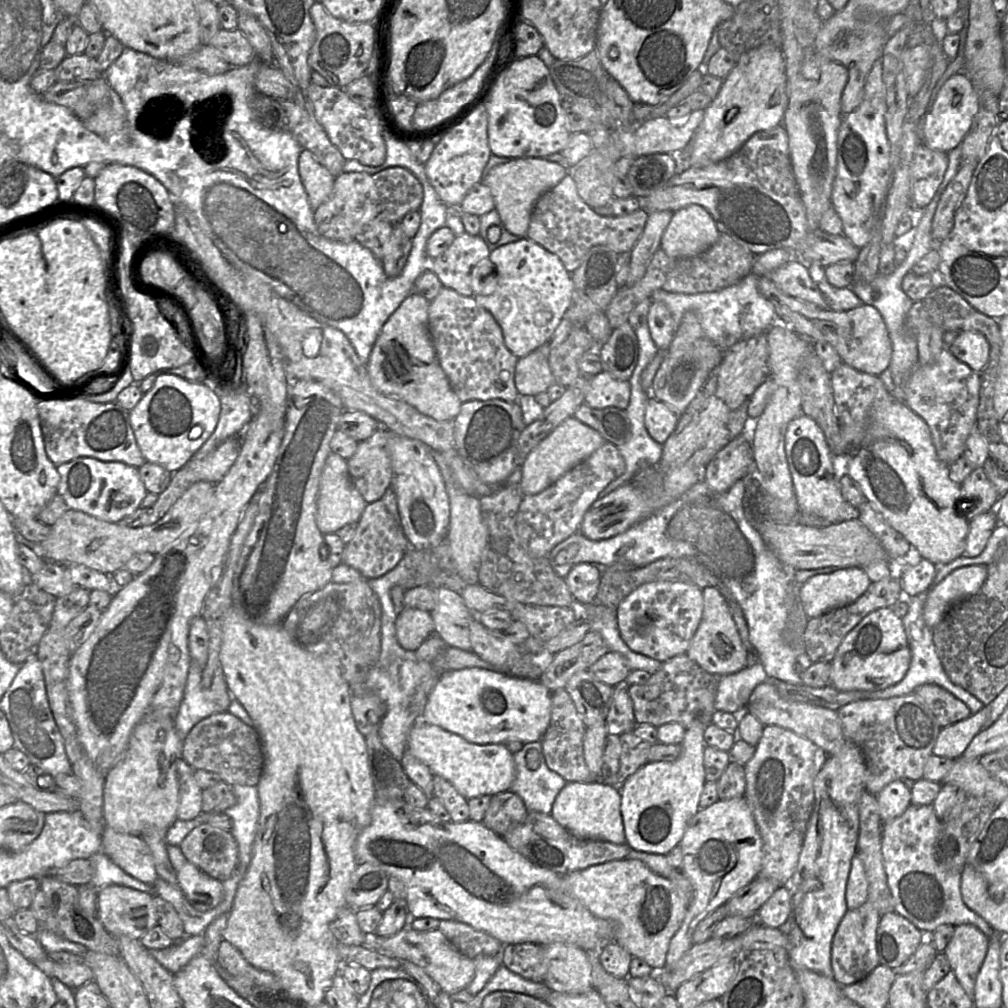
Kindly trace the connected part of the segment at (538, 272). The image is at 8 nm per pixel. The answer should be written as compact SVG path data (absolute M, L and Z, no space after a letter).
M520 238L492 251L472 269L471 278L477 305L493 315L501 327L506 347L518 358L528 356L549 340L571 304L571 273L557 255L528 238Z

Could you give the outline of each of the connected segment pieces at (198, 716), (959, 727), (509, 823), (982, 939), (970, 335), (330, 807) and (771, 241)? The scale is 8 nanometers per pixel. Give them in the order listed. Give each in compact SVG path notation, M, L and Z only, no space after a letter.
M191 661L183 699L175 716L175 727L184 740L191 729L206 717L223 712L220 706L209 700L202 686L204 667Z
M984 705L976 714L942 728L933 747L933 754L950 759L962 757L973 738L983 729L988 716L989 707Z
M511 791L493 795L484 814L482 824L499 836L522 823L527 817L523 800Z
M971 924L955 926L954 934L943 951L968 996L974 1000L975 982L985 959L989 938Z
M962 331L949 347L950 352L962 363L981 373L989 361L990 345L977 331Z
M235 605L227 610L224 618L220 661L229 692L233 699L237 699L243 704L253 719L253 726L260 736L264 754L263 770L257 784L260 817L251 861L246 874L238 885L222 937L235 946L252 966L275 974L281 982L281 988L288 994L309 1005L319 1005L325 1001L326 991L331 986L334 977L342 972L343 962L337 951L338 940L331 930L331 924L338 912L343 907L348 906L345 896L346 889L352 873L359 864L355 854L356 841L362 830L371 823L372 809L376 802L366 739L357 729L352 714L352 688L330 663L326 663L319 656L295 645L281 623L275 625L257 624Z
M782 125L753 134L739 150L724 160L678 171L651 195L638 199L639 209L648 215L700 205L711 214L720 233L729 235L755 256L784 248L790 250L798 261L824 269L841 261L854 263L859 256L860 249L843 234L831 235L820 227L809 226L792 171L788 134Z

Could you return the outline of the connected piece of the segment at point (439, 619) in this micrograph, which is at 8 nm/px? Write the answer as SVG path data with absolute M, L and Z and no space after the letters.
M446 587L434 589L437 603L430 612L434 633L448 646L471 651L469 624L476 615L466 607L459 593Z

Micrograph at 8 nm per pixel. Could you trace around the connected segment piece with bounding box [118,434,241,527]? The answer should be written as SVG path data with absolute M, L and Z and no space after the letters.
M241 434L235 437L229 437L213 452L208 454L201 460L190 460L181 469L172 473L169 486L158 495L157 501L151 507L140 507L131 515L125 517L119 524L128 527L142 527L156 523L160 520L172 507L172 505L188 490L193 484L200 481L207 481L213 484L218 483L230 470L235 463L241 451Z

